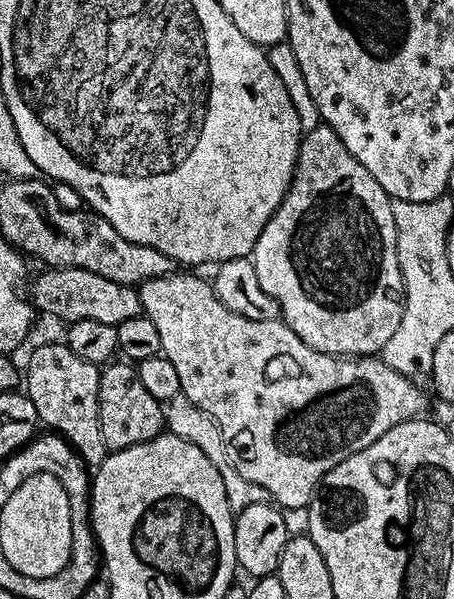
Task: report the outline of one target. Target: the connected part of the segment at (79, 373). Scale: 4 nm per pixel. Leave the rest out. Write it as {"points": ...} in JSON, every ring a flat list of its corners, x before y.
{"points":[[63,341,41,344,32,353,31,364,25,367,25,393,33,401,33,409,37,409,40,424,62,435,91,469,98,469,109,454,105,437,101,437,99,373,96,364,77,357]]}

